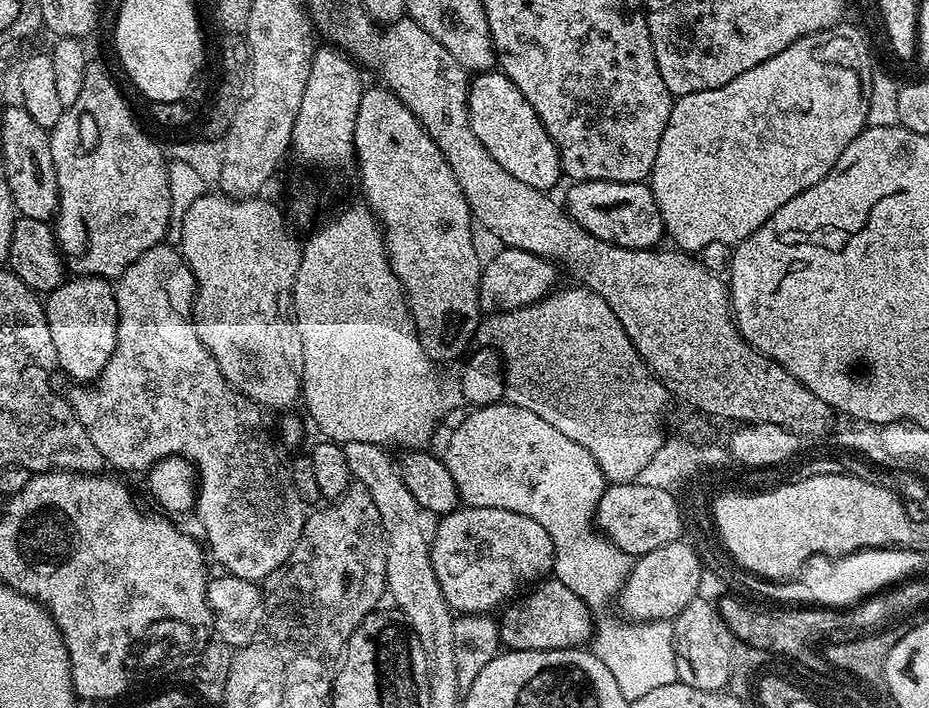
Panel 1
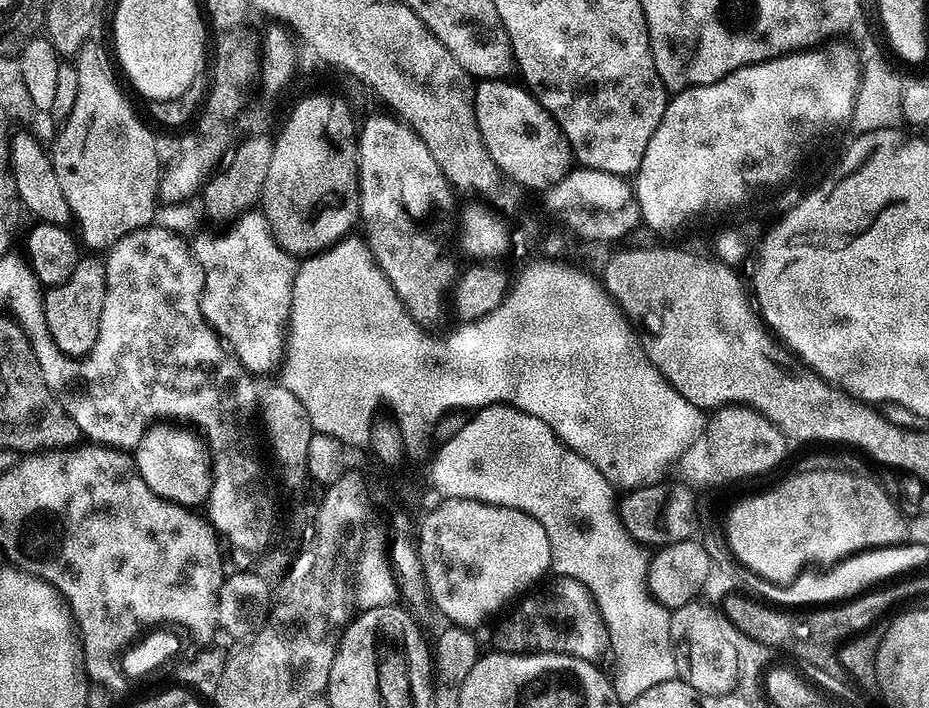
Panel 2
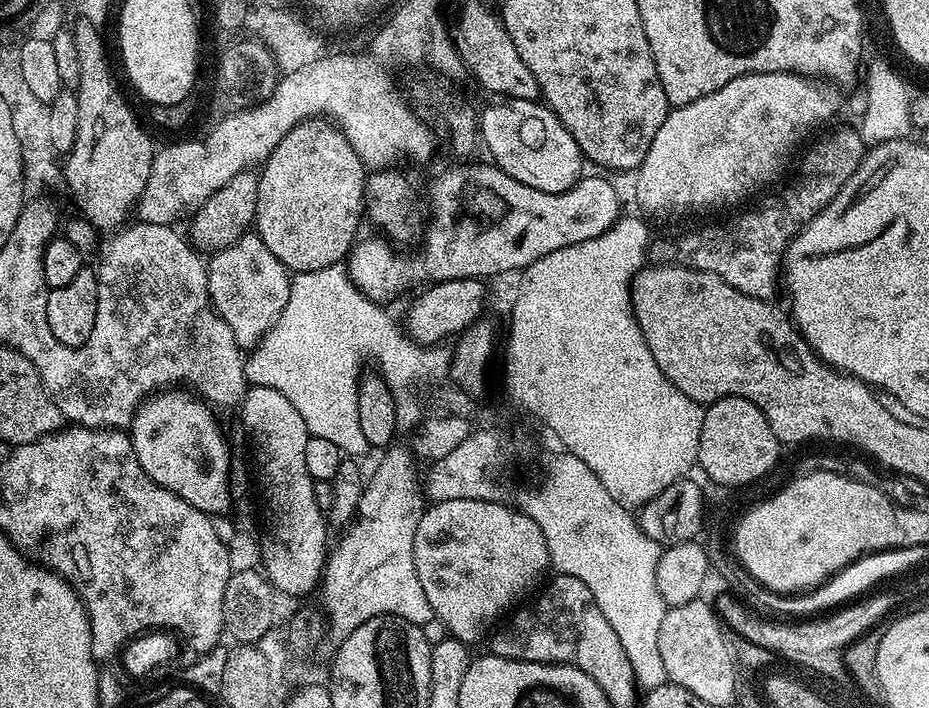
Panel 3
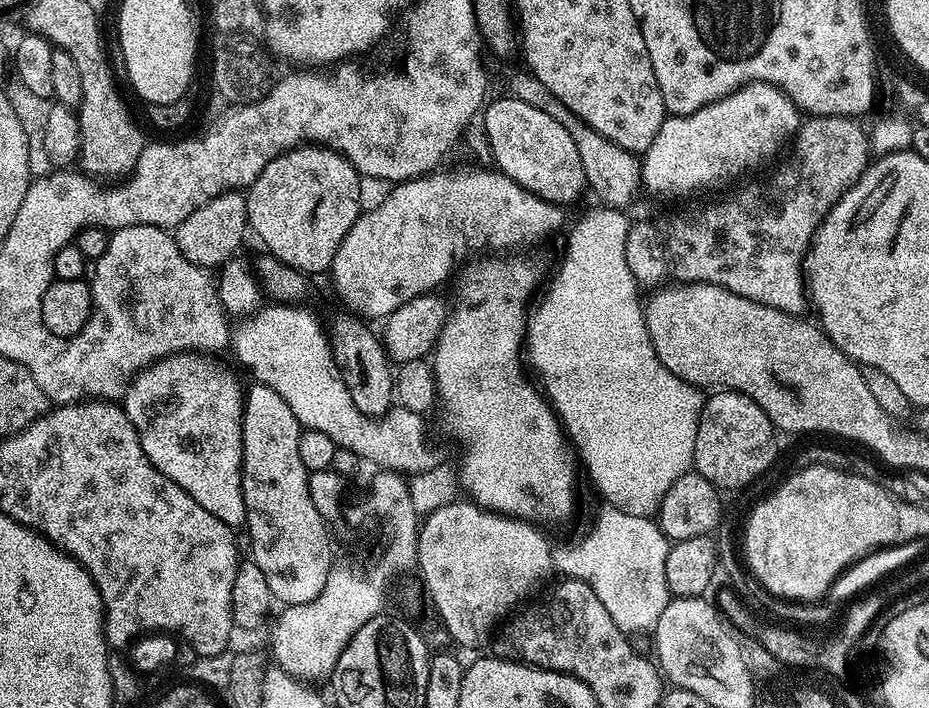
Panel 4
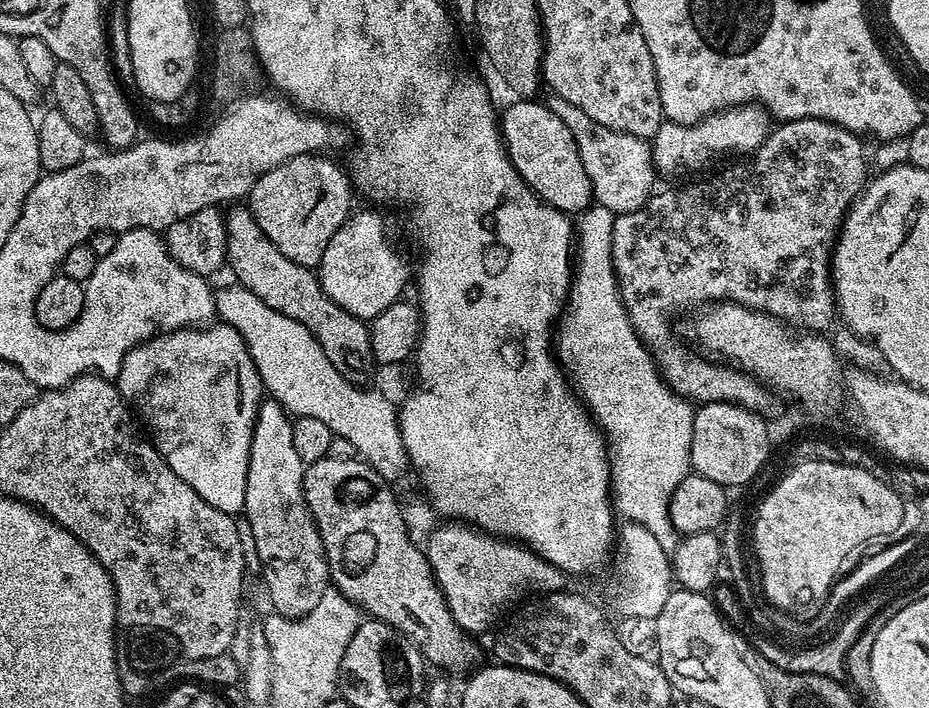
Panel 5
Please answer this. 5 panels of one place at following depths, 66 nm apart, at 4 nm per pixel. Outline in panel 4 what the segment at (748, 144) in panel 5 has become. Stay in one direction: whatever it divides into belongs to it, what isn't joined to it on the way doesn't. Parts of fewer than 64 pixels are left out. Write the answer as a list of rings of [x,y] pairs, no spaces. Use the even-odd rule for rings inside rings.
[[[743,84],[729,96],[723,96],[713,104],[694,110],[689,116],[669,115],[662,122],[654,142],[642,154],[640,182],[643,191],[652,196],[688,196],[699,188],[712,188],[727,180],[736,180],[743,172],[764,164],[780,147],[787,145],[796,135],[802,123],[802,113],[796,103],[772,84]]]

